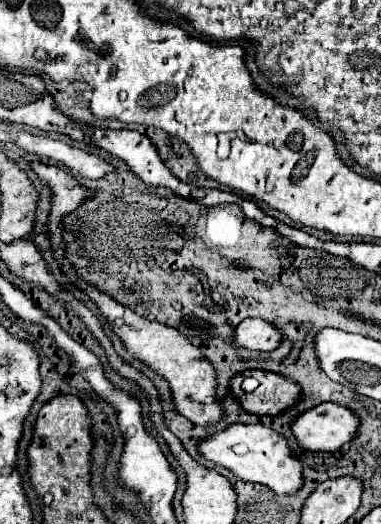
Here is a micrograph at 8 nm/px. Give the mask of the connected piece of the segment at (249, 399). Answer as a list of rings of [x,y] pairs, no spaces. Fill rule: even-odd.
[[[248,370],[248,372],[234,376],[232,394],[240,400],[242,408],[250,414],[278,416],[284,410],[288,410],[300,402],[300,384],[294,382],[292,378],[286,378],[276,372]],[[246,376],[252,376],[260,382],[260,386],[254,392],[242,390],[242,380]]]

